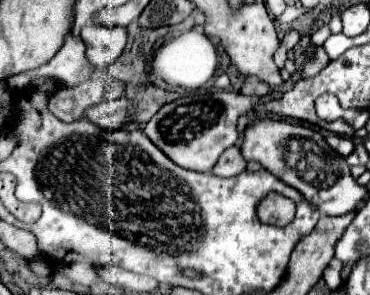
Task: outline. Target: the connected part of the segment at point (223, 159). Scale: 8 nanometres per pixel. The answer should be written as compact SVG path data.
M232 145L220 155L212 173L218 175L218 177L234 177L234 175L242 173L244 169L246 169L246 161L242 157L242 151L240 151L238 145Z

